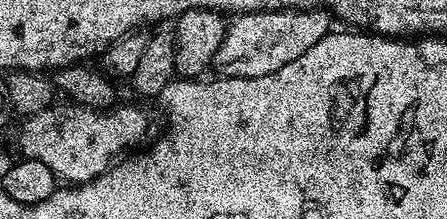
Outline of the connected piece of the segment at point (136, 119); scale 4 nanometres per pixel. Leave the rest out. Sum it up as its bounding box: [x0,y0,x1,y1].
[17,105,149,185]

